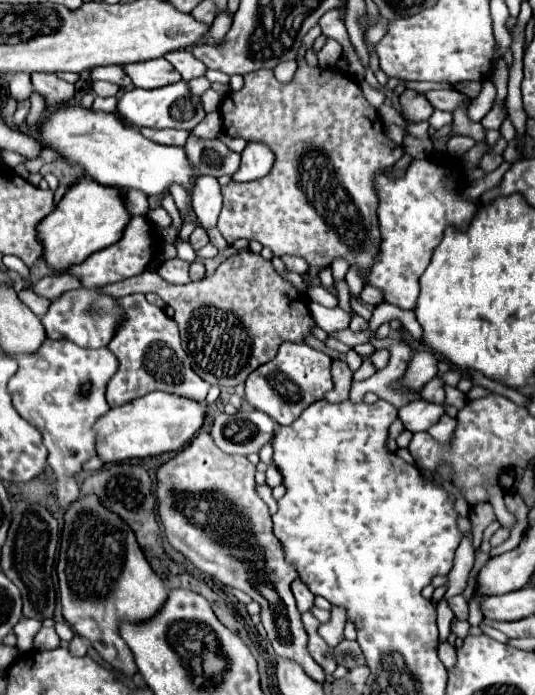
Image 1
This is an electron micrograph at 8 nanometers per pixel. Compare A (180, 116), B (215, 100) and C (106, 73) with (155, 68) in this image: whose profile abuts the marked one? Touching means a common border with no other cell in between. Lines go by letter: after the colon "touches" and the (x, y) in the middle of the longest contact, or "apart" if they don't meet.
A: touches (157, 87)
B: apart
C: touches (126, 74)

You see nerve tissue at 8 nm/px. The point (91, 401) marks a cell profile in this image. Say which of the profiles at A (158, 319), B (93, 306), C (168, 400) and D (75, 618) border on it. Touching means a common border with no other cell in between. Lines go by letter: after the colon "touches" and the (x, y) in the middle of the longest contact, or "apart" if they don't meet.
A: touches (112, 376)
B: touches (75, 343)
C: touches (95, 430)
D: touches (72, 503)

